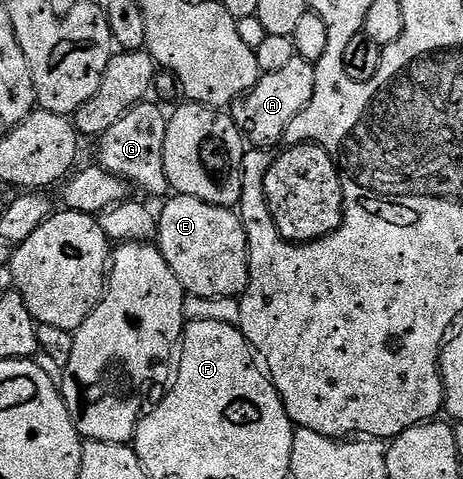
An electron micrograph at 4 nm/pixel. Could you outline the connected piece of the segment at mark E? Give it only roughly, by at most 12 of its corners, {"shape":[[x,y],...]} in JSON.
{"shape":[[174,194],[155,243],[186,292],[249,284],[240,214]]}

